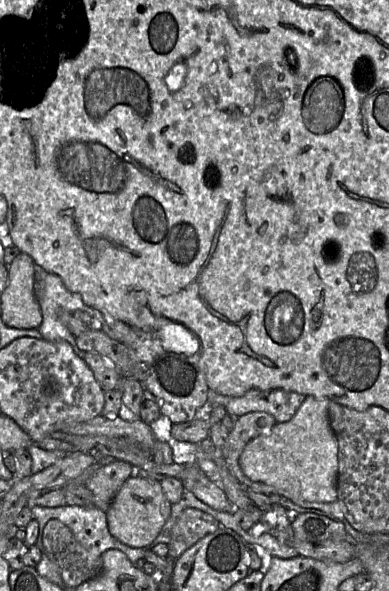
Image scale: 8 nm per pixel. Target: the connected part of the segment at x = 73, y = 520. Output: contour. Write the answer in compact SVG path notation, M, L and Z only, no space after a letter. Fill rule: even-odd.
M34 505L31 507L31 513L33 518L36 519L39 524L39 534L36 541L36 546L41 550L42 553L44 551L42 544L44 527L47 522L52 519L59 520L61 523L66 525L71 530L75 540L91 555L102 556L102 554L109 549L117 549L123 552L130 562L136 566L137 561L143 557L144 549L146 549L127 546L113 537L108 529L106 512L100 510L96 506L82 507L76 505L63 505L59 507L44 507Z

